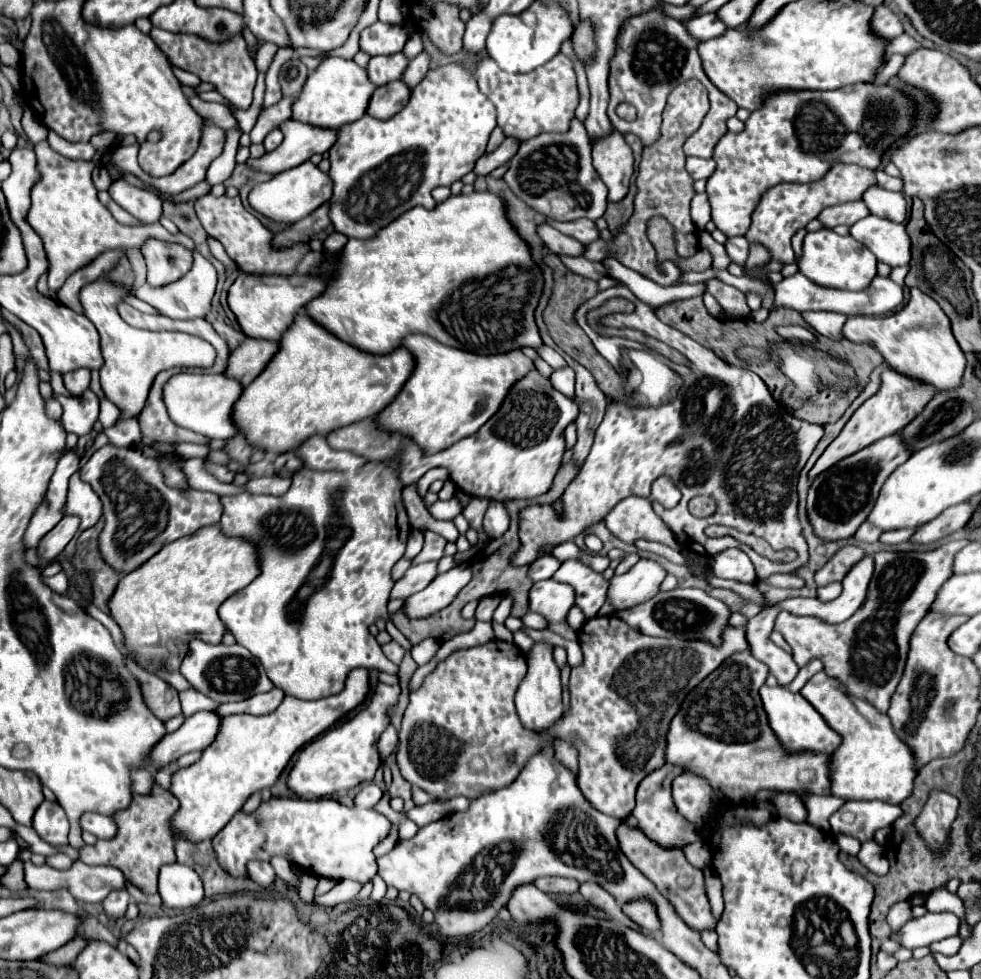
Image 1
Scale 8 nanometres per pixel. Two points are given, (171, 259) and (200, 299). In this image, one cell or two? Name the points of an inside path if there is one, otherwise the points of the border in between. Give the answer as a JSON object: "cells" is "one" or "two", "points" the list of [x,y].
{"cells":"two","points":[[147,282],[154,287],[159,287],[177,281],[190,270],[193,252]]}

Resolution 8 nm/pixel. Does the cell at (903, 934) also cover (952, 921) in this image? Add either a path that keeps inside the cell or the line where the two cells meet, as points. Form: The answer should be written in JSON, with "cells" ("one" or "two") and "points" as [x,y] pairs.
{"cells":"one","points":[[927,935]]}

